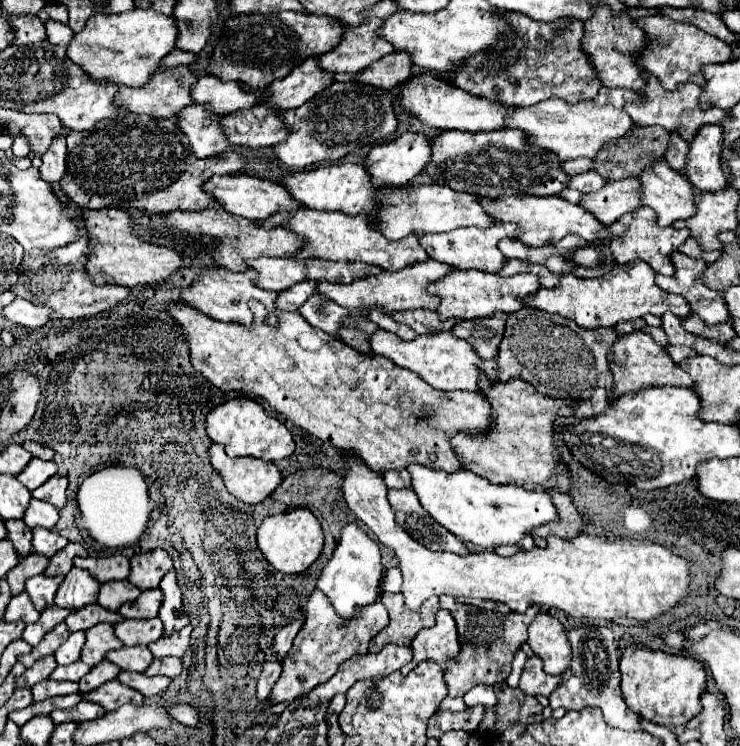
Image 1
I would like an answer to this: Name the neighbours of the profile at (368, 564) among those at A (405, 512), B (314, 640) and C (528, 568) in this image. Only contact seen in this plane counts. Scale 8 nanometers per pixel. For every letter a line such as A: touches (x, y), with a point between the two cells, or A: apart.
A: apart
B: touches (336, 612)
C: touches (376, 540)

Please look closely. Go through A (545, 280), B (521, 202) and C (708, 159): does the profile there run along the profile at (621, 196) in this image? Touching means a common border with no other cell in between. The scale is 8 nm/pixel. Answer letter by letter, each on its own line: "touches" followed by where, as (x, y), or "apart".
A: apart
B: touches (592, 214)
C: apart

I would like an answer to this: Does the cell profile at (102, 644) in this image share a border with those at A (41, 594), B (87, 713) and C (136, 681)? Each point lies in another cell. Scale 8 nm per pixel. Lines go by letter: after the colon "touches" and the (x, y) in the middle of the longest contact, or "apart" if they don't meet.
A: apart
B: apart
C: apart

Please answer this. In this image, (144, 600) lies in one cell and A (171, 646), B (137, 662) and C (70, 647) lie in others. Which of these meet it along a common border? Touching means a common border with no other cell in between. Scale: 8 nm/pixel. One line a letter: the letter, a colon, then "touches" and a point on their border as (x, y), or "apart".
A: apart
B: apart
C: apart

